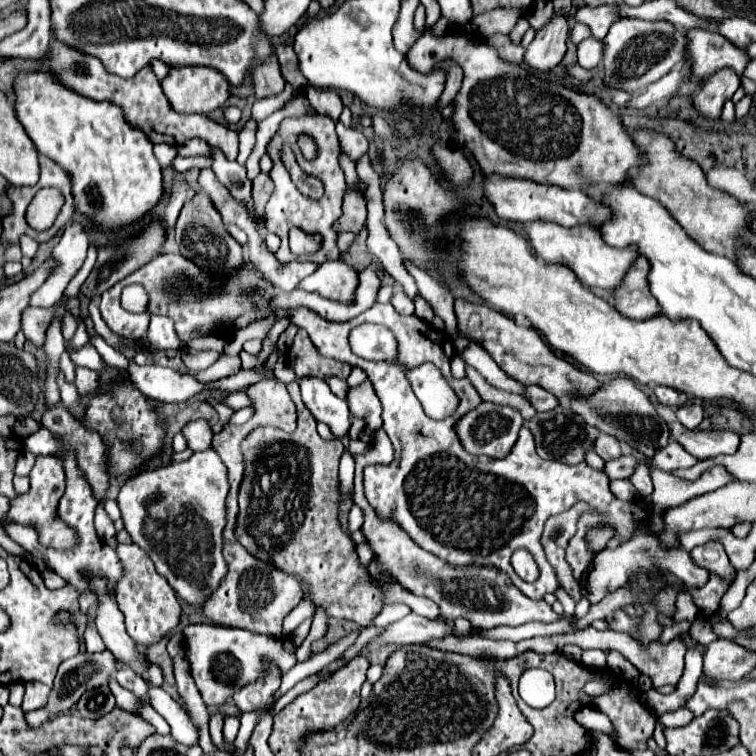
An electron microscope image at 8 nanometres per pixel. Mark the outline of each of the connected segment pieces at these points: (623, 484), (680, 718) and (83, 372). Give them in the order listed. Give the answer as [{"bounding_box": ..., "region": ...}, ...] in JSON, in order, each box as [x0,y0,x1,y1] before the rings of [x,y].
[{"bounding_box":[610,481,638,501],"region":[[[610,481],[610,491],[624,501],[630,501],[634,497],[638,497],[638,491],[634,489],[634,485],[630,485],[630,481]]]},{"bounding_box":[660,707,694,727],"region":[[[682,707],[682,709],[676,709],[672,713],[660,715],[660,719],[662,719],[664,727],[682,727],[682,725],[688,725],[694,719],[694,715],[686,707]]]},{"bounding_box":[76,367,100,393],"region":[[[76,367],[76,387],[80,393],[96,393],[100,387],[98,373],[84,367]]]}]

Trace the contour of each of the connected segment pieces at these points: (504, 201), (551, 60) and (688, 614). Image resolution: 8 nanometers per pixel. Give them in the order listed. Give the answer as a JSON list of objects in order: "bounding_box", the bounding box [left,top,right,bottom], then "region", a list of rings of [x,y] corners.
[{"bounding_box":[484,173,610,227],"region":[[[498,173],[484,175],[484,197],[490,201],[490,205],[496,209],[496,215],[504,221],[554,221],[564,227],[576,227],[576,225],[586,225],[586,223],[600,223],[610,217],[610,211],[586,197],[580,189],[564,189],[558,185],[548,185],[548,183],[536,183],[520,177],[502,177]]]},{"bounding_box":[524,11,570,71],"region":[[[554,11],[552,19],[536,31],[534,41],[528,45],[524,61],[536,71],[554,69],[566,55],[570,25],[562,11]]]},{"bounding_box":[674,591,696,623],"region":[[[680,591],[678,595],[678,613],[674,615],[674,621],[676,623],[682,623],[682,621],[688,621],[688,623],[694,623],[696,621],[696,611],[694,605],[690,605],[690,597],[686,597],[684,591]]]}]

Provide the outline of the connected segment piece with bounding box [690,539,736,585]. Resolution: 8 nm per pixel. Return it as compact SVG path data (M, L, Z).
M710 539L710 541L706 541L704 545L694 547L694 549L690 551L690 555L692 555L694 563L706 567L706 569L712 571L712 573L718 573L718 575L730 579L730 585L734 583L736 571L734 571L734 567L730 565L728 555L726 555L726 551L724 551L724 545L722 545L718 539Z

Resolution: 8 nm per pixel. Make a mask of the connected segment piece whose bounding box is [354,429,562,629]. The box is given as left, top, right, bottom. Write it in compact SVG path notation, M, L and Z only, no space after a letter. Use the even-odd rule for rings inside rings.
M378 429L374 433L374 445L368 453L356 457L356 479L354 479L354 503L364 511L364 525L362 533L366 535L374 555L382 561L382 565L394 575L394 579L408 589L414 595L424 595L432 599L440 607L440 617L454 621L456 617L466 617L474 627L480 629L494 629L500 625L508 627L518 627L530 621L540 621L540 623L554 623L560 621L562 617L552 611L552 607L540 599L530 599L522 595L510 581L506 573L502 573L496 567L490 565L450 565L444 563L440 557L420 549L402 529L398 529L394 523L384 523L376 517L374 509L368 505L364 491L362 491L362 471L368 465L390 465L394 461L394 449L384 433L384 429Z

